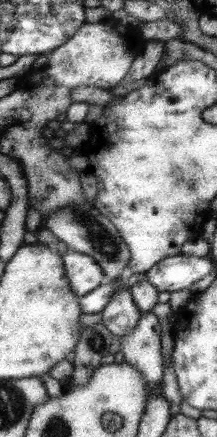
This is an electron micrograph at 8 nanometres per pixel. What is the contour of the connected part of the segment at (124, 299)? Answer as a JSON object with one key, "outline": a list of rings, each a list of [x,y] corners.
{"outline":[[[117,288],[111,301],[102,311],[102,324],[113,334],[123,337],[136,328],[142,311],[135,304],[129,288]]]}

